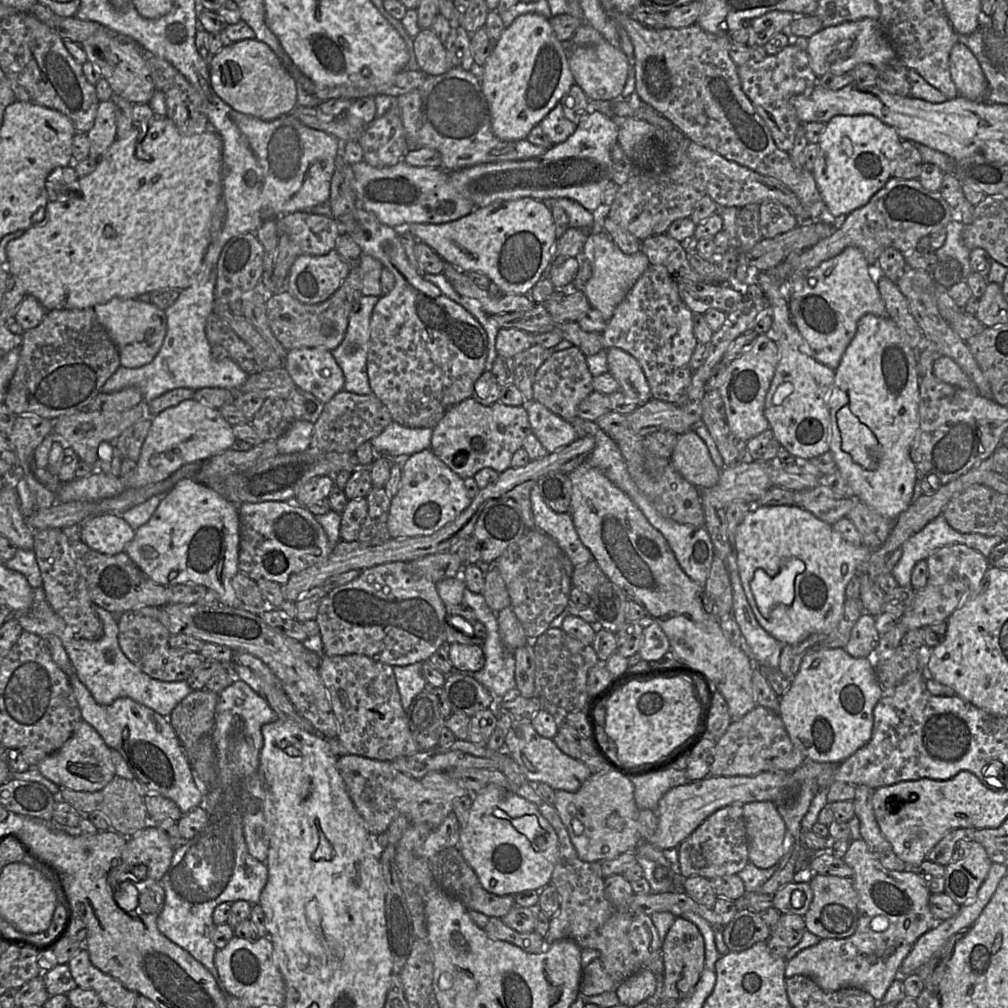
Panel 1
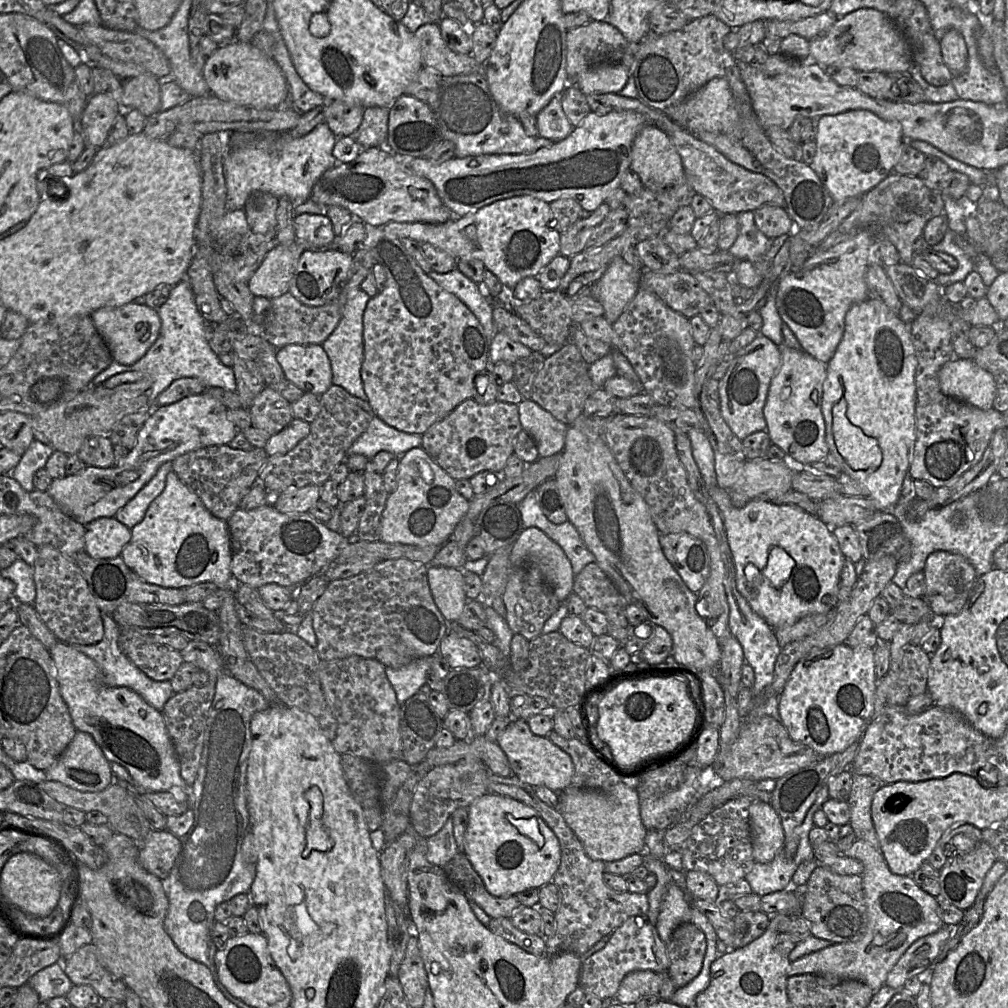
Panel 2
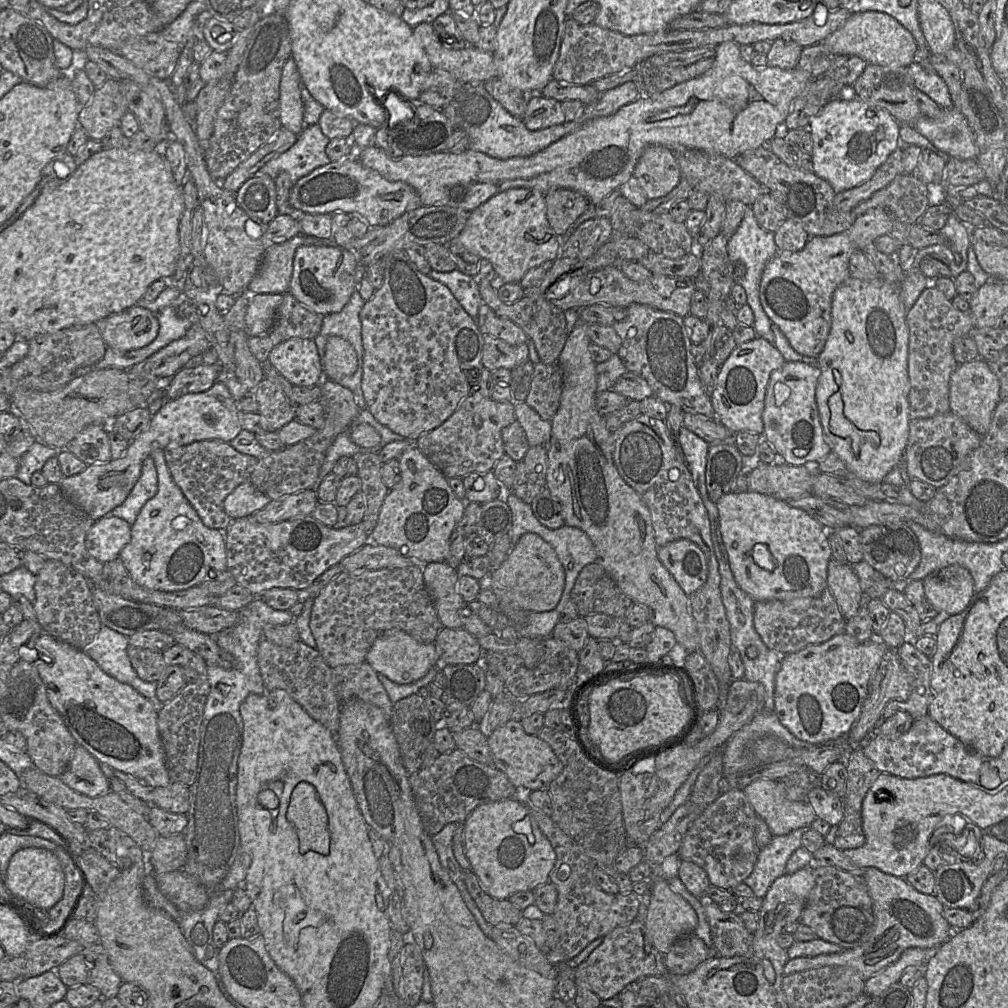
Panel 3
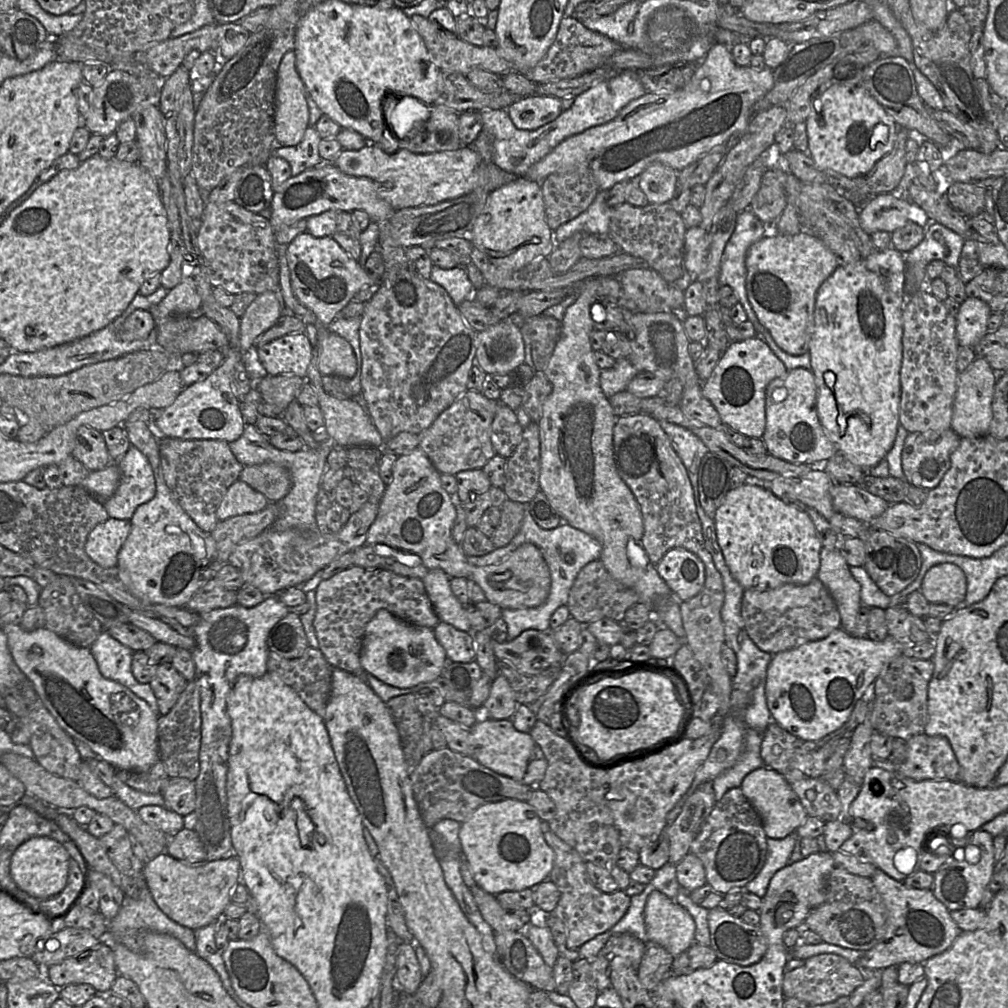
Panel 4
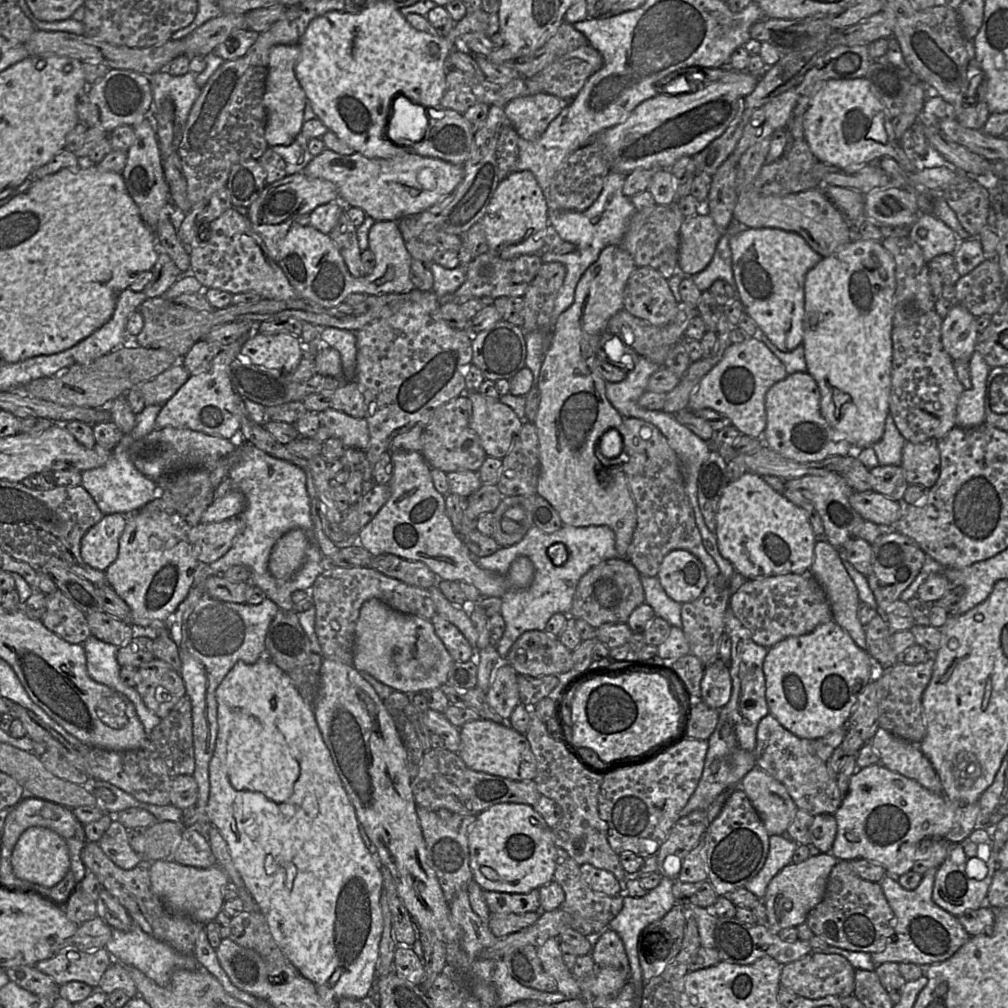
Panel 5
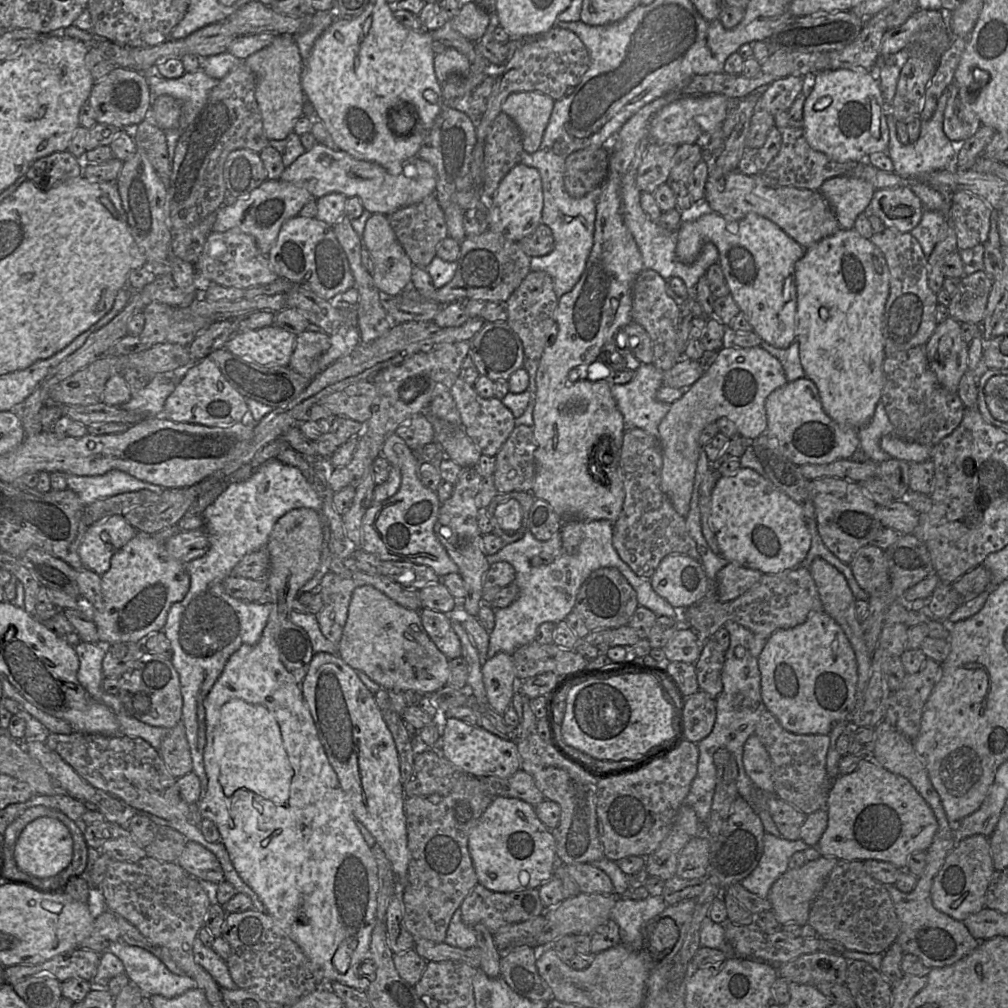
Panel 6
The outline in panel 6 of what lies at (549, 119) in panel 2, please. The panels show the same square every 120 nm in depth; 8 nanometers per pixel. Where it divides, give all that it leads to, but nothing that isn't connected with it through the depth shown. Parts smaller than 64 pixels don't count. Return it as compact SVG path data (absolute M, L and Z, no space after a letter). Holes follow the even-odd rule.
M536 91L512 93L503 102L501 109L518 126L525 152L533 154L540 147L554 103L550 96Z

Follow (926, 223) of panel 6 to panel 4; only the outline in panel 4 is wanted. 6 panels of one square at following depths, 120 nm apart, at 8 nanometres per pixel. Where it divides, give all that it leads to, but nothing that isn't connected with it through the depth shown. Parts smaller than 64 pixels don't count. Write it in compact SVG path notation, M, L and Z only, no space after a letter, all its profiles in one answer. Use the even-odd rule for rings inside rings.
M930 220L924 228L926 232L924 239L905 255L905 261L909 272L911 272L919 282L919 290L925 287L926 281L933 280L928 279L926 274L926 267L931 261L942 260L946 265L958 269L960 255L965 243L965 239L961 235L936 221Z

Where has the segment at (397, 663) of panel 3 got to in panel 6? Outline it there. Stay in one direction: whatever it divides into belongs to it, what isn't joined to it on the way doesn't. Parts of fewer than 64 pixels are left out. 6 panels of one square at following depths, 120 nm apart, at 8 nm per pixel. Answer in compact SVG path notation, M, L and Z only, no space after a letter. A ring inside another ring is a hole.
M370 585L359 586L353 591L338 655L386 690L432 694L447 685L450 677L450 660L430 639L419 611L397 604Z

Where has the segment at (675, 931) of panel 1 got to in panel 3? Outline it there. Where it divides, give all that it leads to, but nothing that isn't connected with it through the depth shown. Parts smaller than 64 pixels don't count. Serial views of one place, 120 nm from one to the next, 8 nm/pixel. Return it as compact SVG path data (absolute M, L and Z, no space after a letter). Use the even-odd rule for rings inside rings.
M694 932L679 938L665 955L670 973L686 975L694 971L710 957L717 956Z

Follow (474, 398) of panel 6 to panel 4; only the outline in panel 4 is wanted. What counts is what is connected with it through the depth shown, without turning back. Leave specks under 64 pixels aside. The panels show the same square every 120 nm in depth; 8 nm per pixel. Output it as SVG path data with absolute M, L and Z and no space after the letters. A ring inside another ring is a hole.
M499 402L491 426L491 442L496 454L508 459L521 442L522 433L516 412Z

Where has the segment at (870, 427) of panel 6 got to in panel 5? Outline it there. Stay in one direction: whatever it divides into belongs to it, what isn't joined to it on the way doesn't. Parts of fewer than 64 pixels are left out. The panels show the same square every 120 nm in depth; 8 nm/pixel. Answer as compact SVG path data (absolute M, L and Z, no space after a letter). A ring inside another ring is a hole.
M889 413L885 420L883 436L878 442L872 445L879 465L900 466L905 442L906 440L897 429L893 417Z

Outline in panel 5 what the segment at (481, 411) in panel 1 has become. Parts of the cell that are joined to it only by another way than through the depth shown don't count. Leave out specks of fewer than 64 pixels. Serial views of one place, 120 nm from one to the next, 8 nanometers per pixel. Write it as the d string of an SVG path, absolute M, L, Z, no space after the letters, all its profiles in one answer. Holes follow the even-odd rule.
M462 394L435 410L421 436L421 454L431 469L439 469L445 473L479 471L487 454L478 434L471 428L471 415L472 403L467 394Z

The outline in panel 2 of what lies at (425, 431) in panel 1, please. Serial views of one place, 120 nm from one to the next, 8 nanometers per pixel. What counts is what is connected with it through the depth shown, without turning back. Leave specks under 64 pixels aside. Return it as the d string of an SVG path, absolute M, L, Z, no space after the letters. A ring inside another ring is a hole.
M375 416L367 430L352 444L349 454L361 454L371 460L378 452L388 451L399 458L421 444L422 435L400 431Z

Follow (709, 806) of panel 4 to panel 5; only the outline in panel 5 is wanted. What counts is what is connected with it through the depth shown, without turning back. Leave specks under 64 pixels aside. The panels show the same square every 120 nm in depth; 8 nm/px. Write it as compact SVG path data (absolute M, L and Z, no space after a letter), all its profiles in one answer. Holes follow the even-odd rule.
M694 810L687 816L680 817L659 847L656 854L656 872L661 877L667 877L667 873L663 869L663 861L666 857L674 855L682 861L697 846L709 824L708 814L705 810Z

